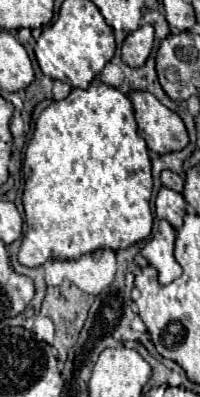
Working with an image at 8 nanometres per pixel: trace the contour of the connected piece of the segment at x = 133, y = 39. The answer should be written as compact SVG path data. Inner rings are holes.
M150 24L140 26L138 30L126 36L122 44L122 62L132 68L142 66L152 50L152 42L154 42L154 28Z

